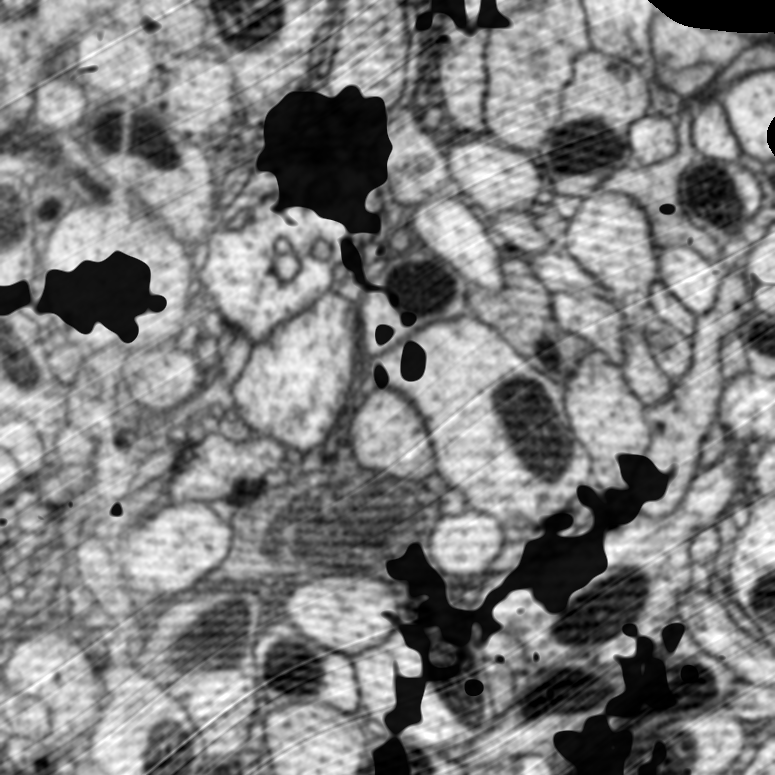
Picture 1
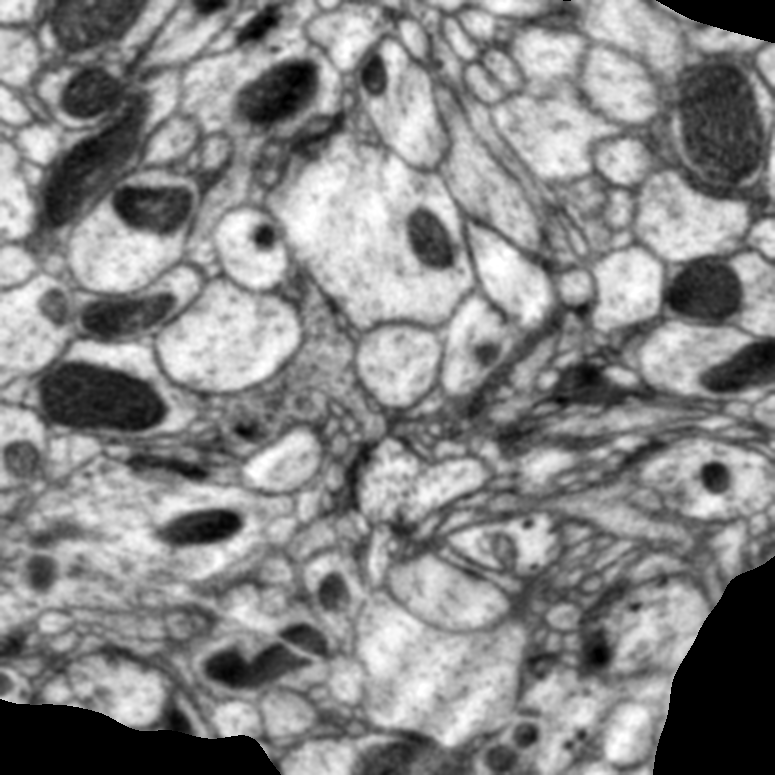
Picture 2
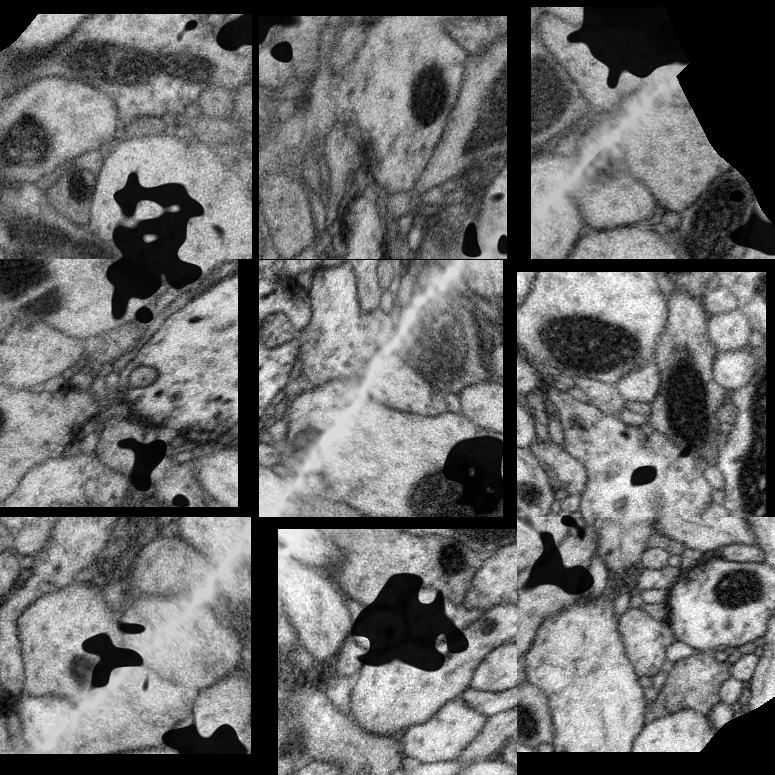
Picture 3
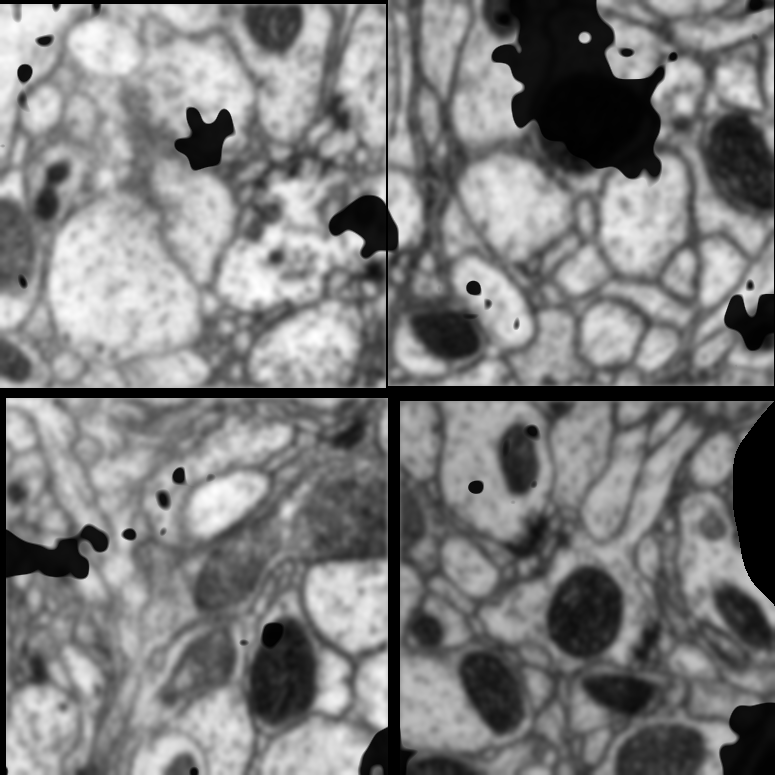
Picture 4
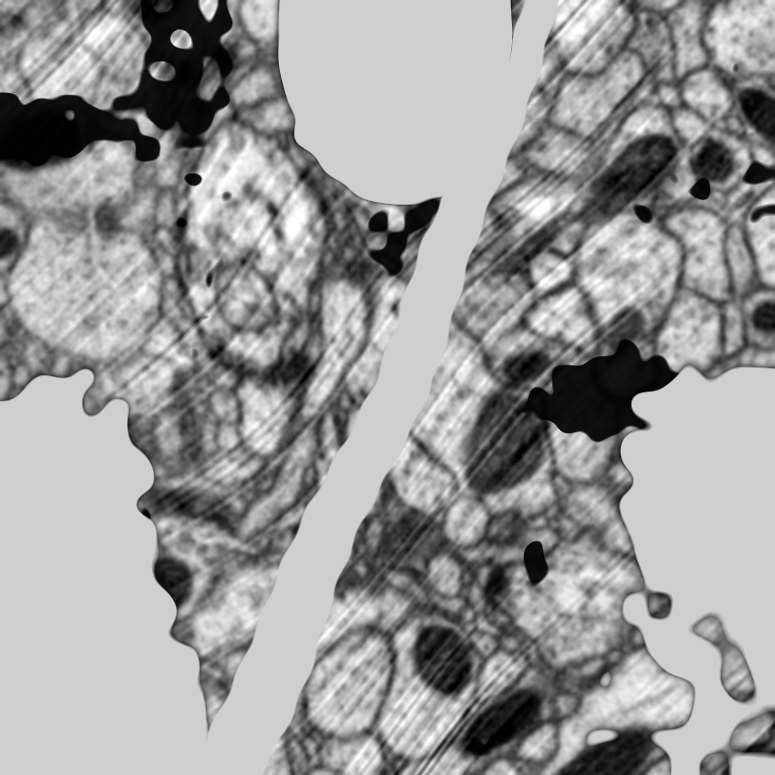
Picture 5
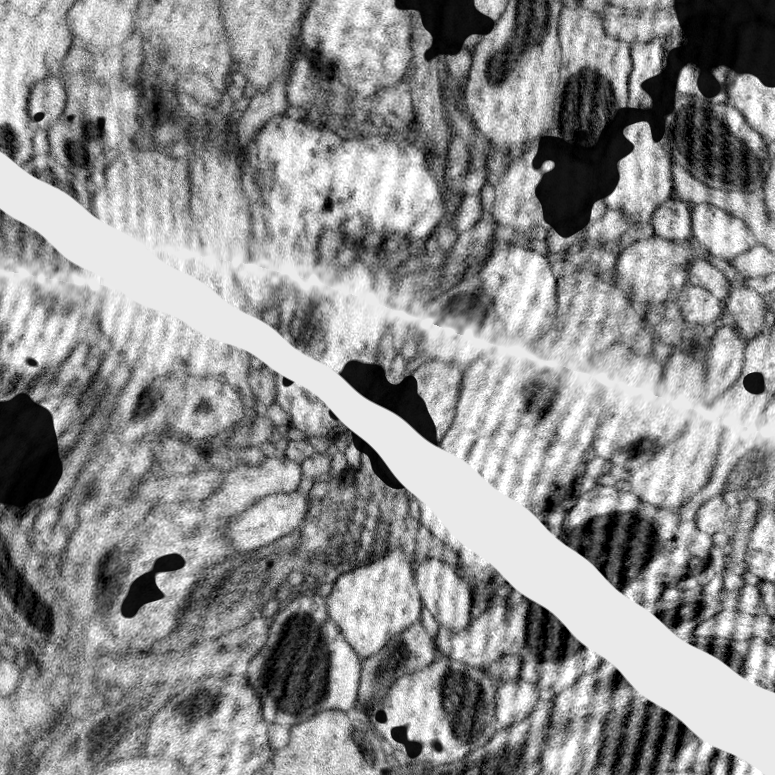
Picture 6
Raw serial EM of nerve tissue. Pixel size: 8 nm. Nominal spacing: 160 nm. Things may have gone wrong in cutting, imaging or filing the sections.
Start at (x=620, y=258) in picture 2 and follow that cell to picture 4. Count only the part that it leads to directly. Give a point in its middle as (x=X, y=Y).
(x=516, y=209)

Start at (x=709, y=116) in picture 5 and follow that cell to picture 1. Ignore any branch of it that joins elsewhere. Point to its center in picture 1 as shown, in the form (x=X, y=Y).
(x=714, y=136)

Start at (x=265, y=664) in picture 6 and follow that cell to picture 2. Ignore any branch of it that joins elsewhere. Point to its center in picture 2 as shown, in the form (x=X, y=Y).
(x=104, y=387)

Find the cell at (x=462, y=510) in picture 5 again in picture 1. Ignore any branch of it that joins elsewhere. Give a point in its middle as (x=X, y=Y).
(x=467, y=545)

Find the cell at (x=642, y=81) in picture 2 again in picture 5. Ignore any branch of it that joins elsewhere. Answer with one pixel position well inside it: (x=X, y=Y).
(x=707, y=271)

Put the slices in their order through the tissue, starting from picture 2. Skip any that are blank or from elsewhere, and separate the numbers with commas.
2, 6, 4, 1, 3, 5

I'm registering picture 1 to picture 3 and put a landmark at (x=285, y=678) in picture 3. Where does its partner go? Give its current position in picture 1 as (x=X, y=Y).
(x=534, y=166)

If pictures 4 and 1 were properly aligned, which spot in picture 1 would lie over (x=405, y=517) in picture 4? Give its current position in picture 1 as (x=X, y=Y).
(x=395, y=522)

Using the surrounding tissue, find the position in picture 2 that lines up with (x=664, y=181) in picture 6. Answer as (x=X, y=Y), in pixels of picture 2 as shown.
(x=657, y=179)

